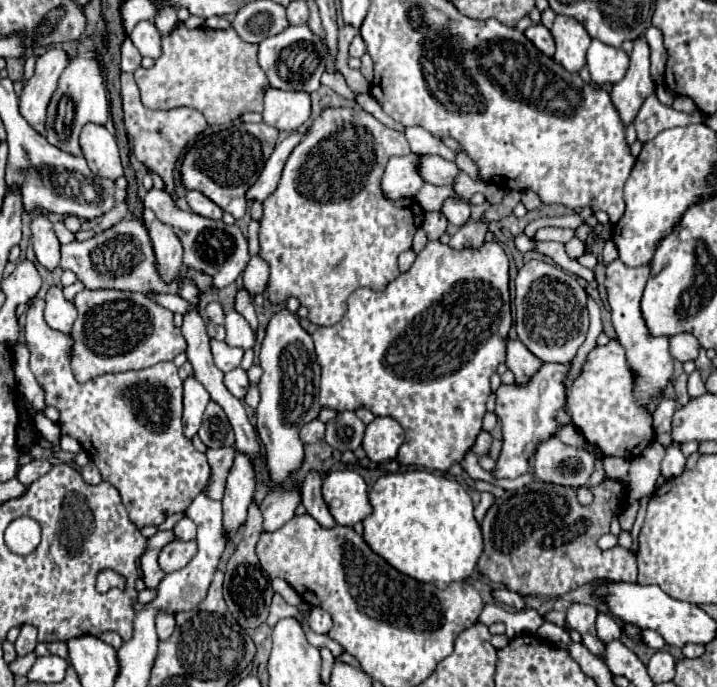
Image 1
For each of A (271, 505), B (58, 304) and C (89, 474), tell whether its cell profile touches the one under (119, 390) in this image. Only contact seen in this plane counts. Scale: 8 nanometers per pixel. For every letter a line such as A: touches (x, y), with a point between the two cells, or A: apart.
A: apart
B: touches (47, 322)
C: touches (98, 469)

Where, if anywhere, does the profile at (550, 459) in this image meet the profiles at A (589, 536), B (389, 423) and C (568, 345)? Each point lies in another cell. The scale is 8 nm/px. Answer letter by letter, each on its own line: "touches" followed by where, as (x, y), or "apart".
A: touches (556, 484)
B: apart
C: apart

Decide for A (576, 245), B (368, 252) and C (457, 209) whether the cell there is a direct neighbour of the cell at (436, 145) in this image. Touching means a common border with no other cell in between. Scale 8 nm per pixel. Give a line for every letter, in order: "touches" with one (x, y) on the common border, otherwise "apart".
A: apart
B: touches (407, 141)
C: apart

